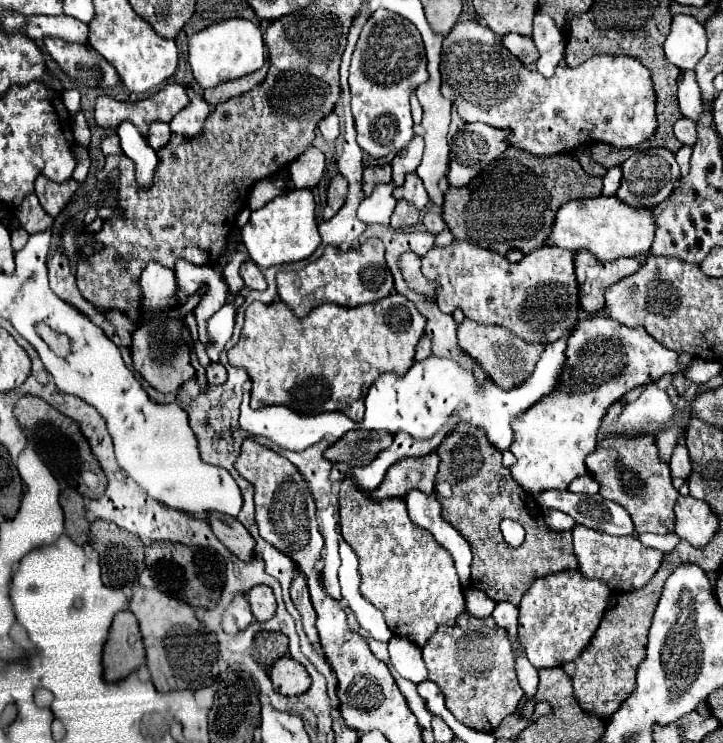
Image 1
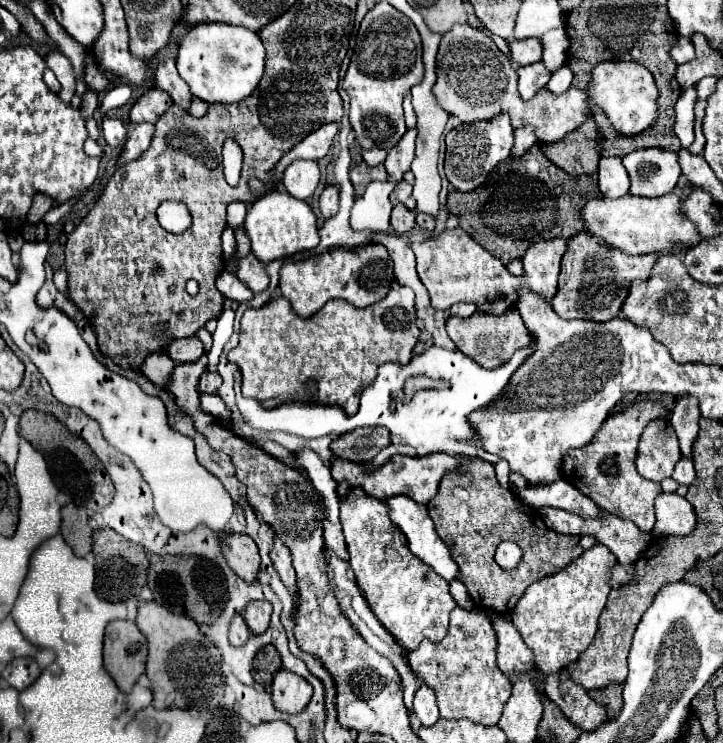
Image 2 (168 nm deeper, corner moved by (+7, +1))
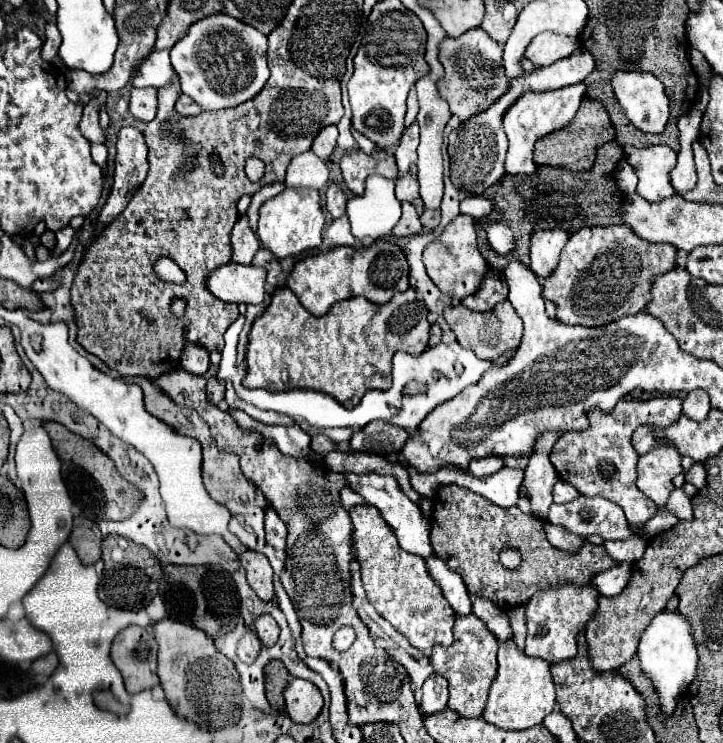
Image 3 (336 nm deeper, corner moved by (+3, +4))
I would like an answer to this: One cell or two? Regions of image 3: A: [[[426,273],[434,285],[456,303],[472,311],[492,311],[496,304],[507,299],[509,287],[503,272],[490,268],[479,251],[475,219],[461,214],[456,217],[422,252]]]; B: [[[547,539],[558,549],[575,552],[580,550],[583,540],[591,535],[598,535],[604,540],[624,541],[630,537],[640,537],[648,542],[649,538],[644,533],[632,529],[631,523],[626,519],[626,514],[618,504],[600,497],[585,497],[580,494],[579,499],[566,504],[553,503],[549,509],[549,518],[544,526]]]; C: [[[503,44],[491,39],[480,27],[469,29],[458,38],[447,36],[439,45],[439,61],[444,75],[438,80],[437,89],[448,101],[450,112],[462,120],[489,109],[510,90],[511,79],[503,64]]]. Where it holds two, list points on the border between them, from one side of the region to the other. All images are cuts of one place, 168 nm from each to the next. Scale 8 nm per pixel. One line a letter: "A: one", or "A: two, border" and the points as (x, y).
A: two, border (491, 268), (485, 275), (479, 289), (466, 296), (461, 302)
B: two, border (548, 522), (565, 527), (583, 539)
C: one

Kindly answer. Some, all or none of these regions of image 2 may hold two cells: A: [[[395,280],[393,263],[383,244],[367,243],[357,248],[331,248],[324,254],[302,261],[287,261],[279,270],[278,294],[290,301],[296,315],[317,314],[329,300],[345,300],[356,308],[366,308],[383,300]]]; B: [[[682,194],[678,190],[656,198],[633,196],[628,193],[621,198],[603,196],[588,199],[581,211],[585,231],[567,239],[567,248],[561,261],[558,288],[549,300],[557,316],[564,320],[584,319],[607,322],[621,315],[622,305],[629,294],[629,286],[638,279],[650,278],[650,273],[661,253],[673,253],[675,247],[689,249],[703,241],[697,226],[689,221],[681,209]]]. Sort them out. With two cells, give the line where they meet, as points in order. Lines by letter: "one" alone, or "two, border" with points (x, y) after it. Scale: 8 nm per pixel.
A: one
B: two, border (585, 231), (599, 236), (611, 247), (622, 250), (625, 253), (656, 252), (658, 254)

